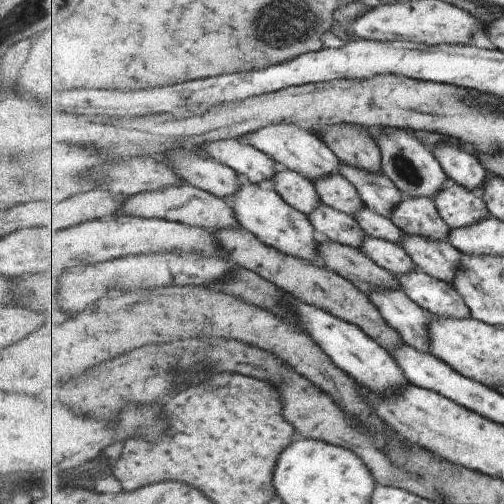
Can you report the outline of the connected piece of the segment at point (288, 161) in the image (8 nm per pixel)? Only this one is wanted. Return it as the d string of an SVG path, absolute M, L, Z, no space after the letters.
M275 124L275 126L269 126L269 128L263 128L259 132L253 134L246 134L239 138L242 143L250 144L268 154L271 158L274 158L280 166L284 166L297 174L301 174L305 178L309 178L315 182L317 178L325 178L325 176L331 176L331 174L341 174L340 157L336 152L333 152L329 145L315 136L310 129L301 128L294 124Z

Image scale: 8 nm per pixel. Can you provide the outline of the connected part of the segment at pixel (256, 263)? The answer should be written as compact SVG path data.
M243 226L241 228L229 228L229 230L225 230L225 228L216 230L215 238L225 248L225 252L231 256L230 260L236 265L257 272L263 278L273 282L287 293L293 294L299 300L311 304L311 306L317 306L317 308L331 312L345 322L356 324L387 352L393 354L393 350L397 350L401 344L405 344L399 332L393 326L389 326L389 322L383 318L379 308L369 300L368 294L359 290L347 278L343 278L335 271L322 264L311 264L311 262L305 262L301 258L287 256L287 254L263 244L261 240L257 240L257 236L251 234L249 230L245 230Z

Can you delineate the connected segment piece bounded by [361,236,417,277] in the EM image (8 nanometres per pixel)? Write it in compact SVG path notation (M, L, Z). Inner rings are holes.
M367 237L363 240L362 251L397 277L413 272L417 267L412 256L400 244L391 244L386 240Z

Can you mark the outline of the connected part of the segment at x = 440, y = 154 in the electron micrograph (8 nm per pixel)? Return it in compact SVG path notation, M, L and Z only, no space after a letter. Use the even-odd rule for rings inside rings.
M439 144L433 151L447 172L449 179L465 186L467 190L480 193L490 174L483 168L483 164L475 154L466 147L453 144Z

